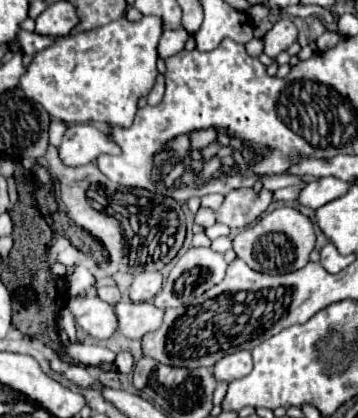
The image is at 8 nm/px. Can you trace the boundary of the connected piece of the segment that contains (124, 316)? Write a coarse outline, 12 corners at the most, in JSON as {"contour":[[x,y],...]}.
{"contour":[[120,301],[118,331],[142,339],[158,329],[164,311],[150,301]]}

